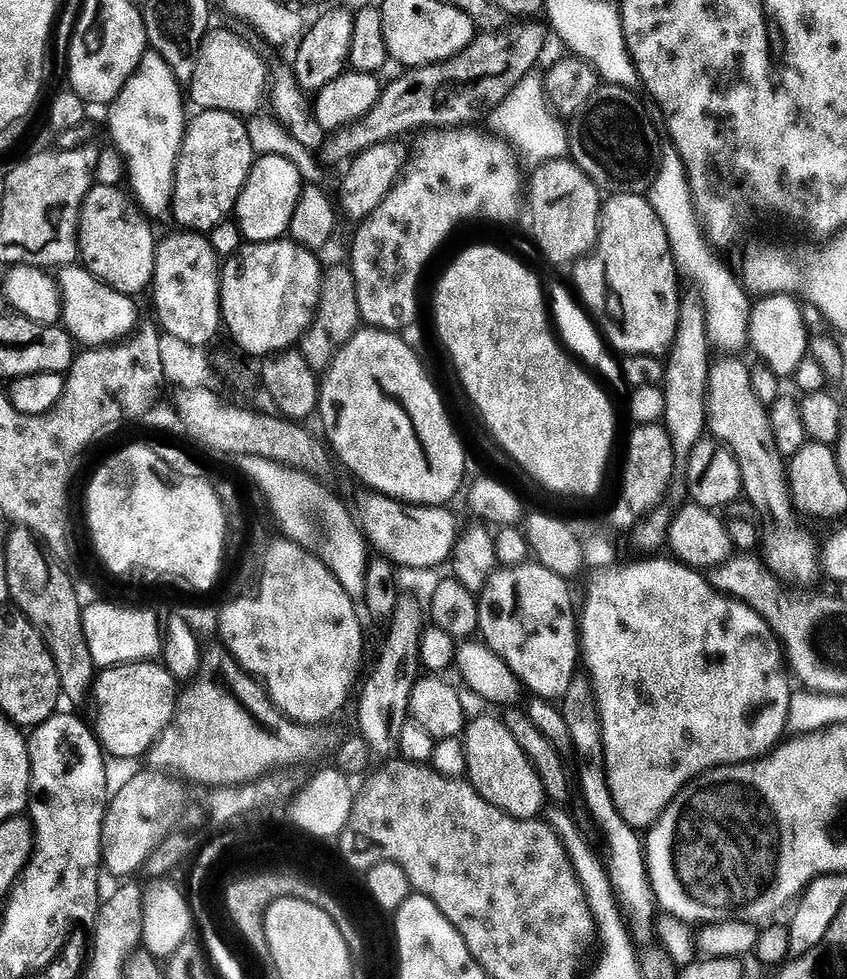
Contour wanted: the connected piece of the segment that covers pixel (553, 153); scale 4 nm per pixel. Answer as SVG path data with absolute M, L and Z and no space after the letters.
M533 72L526 75L520 86L510 90L510 94L507 95L504 103L505 110L505 139L512 144L526 162L528 160L532 166L538 166L551 160L563 159L568 154L568 144L570 148L568 128L546 103L544 79L541 73Z

